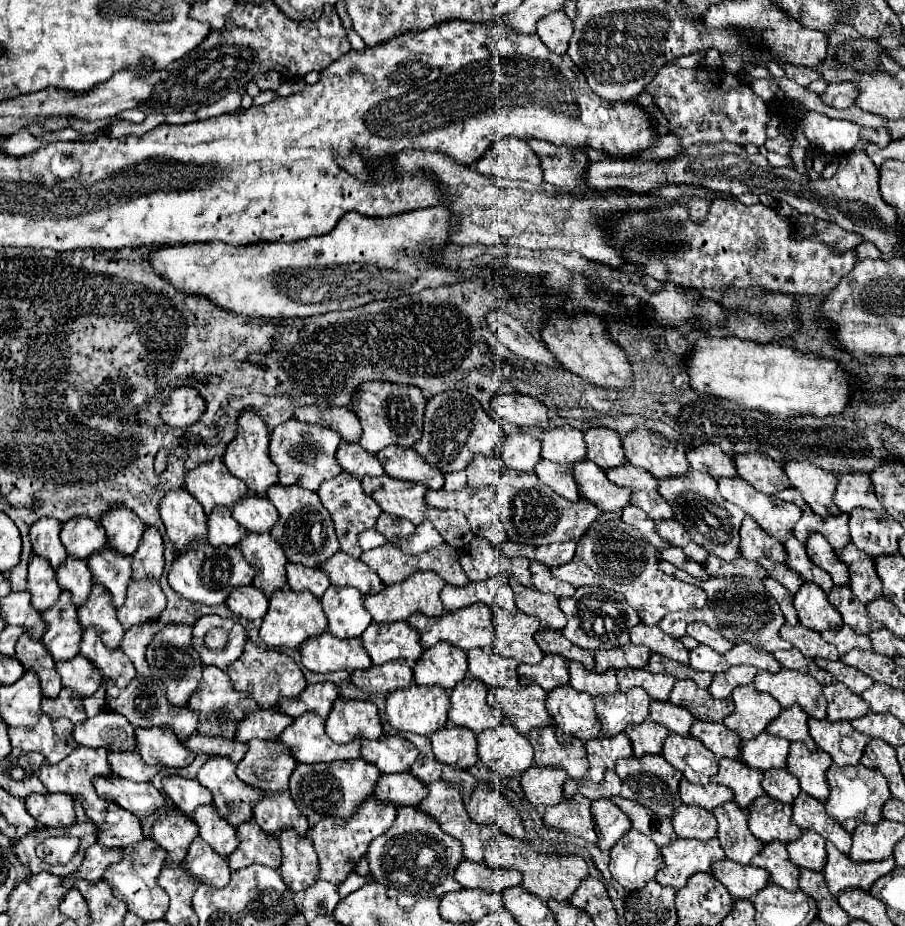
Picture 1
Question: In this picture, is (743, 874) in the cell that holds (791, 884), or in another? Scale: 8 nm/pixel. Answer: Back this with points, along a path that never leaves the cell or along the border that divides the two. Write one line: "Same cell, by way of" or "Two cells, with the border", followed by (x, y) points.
Two cells, with the border (750, 864), (753, 864), (757, 867), (762, 867), (763, 869), (769, 871), (770, 882)

